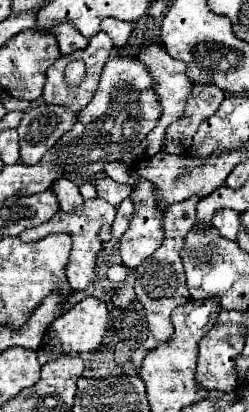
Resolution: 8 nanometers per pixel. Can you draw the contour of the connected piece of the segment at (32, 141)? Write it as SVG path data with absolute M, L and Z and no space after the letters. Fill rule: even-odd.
M38 105L24 113L18 125L20 163L36 165L44 153L74 125L76 115L64 107Z

